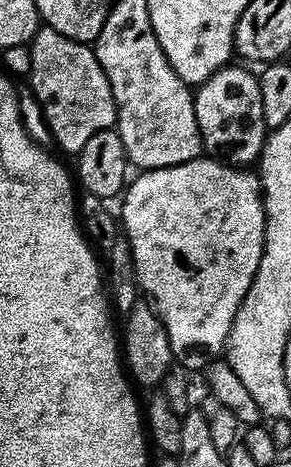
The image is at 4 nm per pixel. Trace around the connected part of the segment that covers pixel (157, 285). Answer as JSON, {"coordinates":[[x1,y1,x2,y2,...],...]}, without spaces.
{"coordinates":[[200,157,165,169,140,170,121,195,121,231,131,248,138,290,148,295,146,298,159,312,165,333,169,333,174,362,192,373,224,354,237,309,241,309,241,301,245,301,245,293,249,293,249,285,253,285,253,277,261,265,267,214,260,176,252,171]]}

